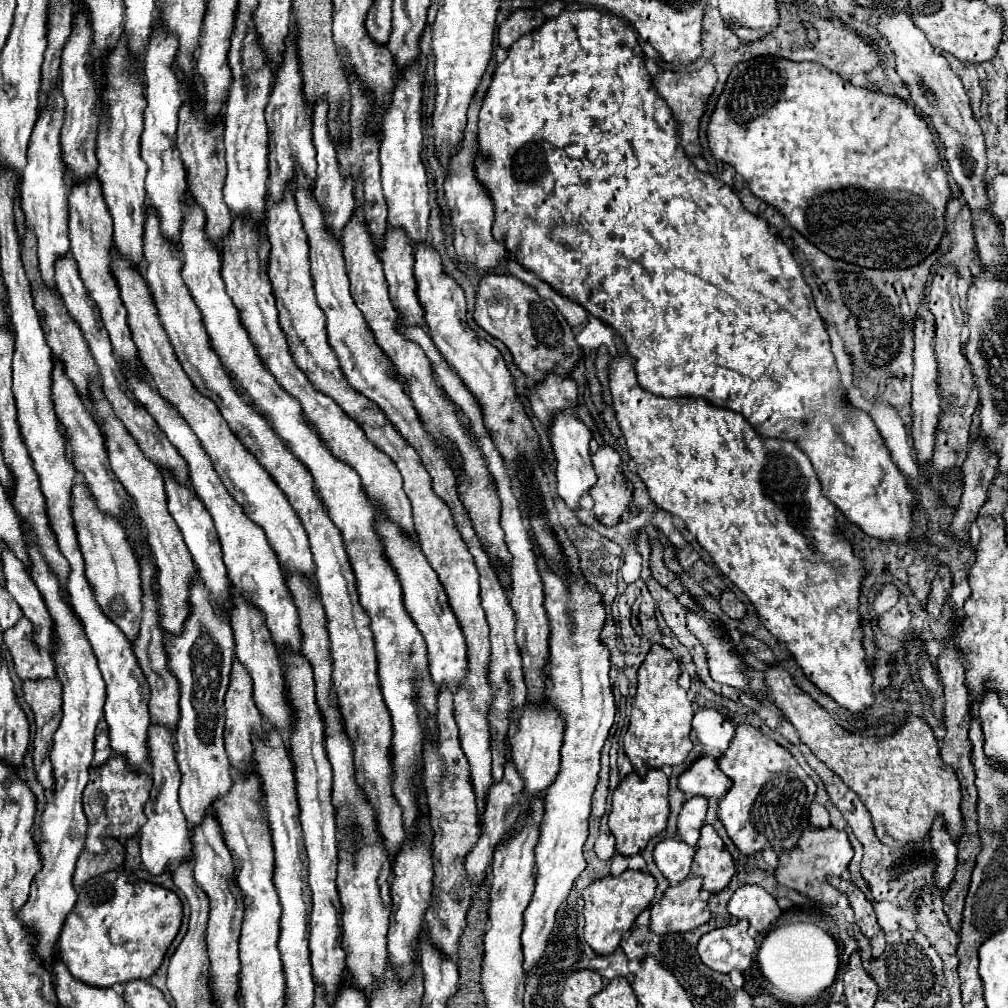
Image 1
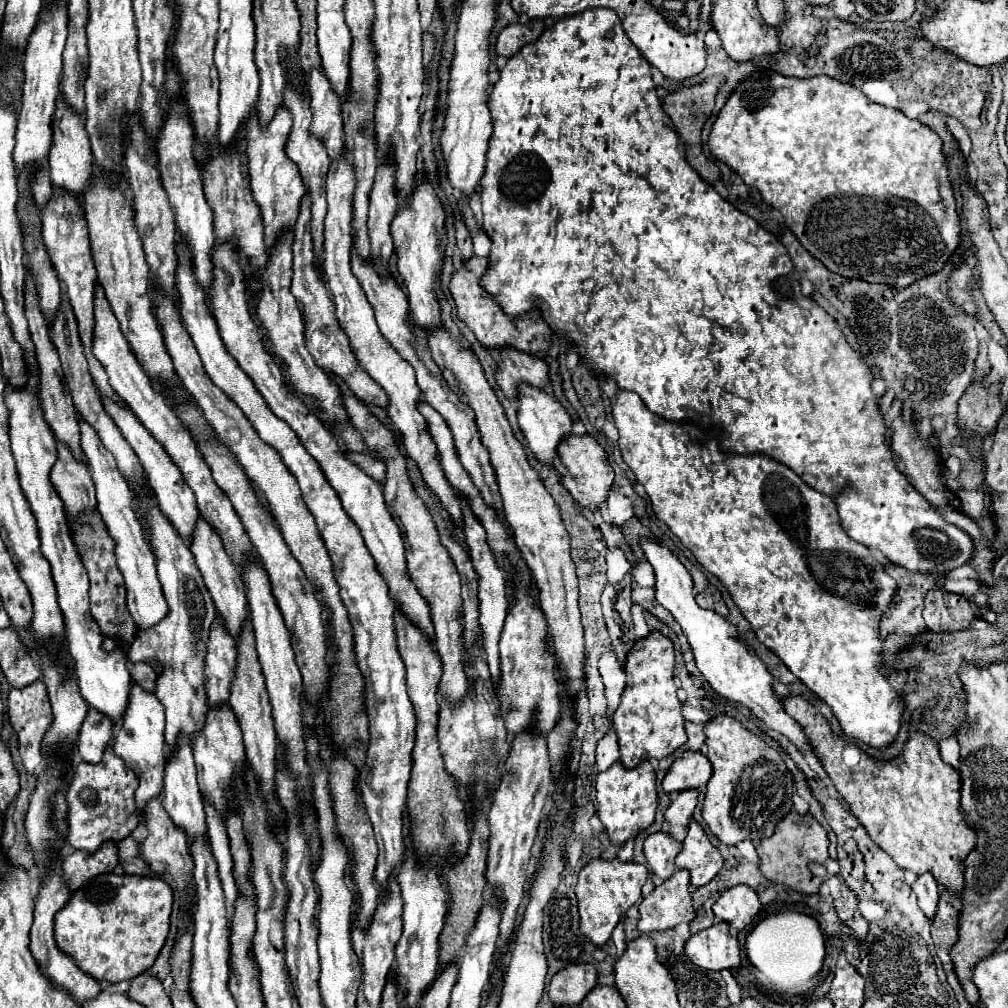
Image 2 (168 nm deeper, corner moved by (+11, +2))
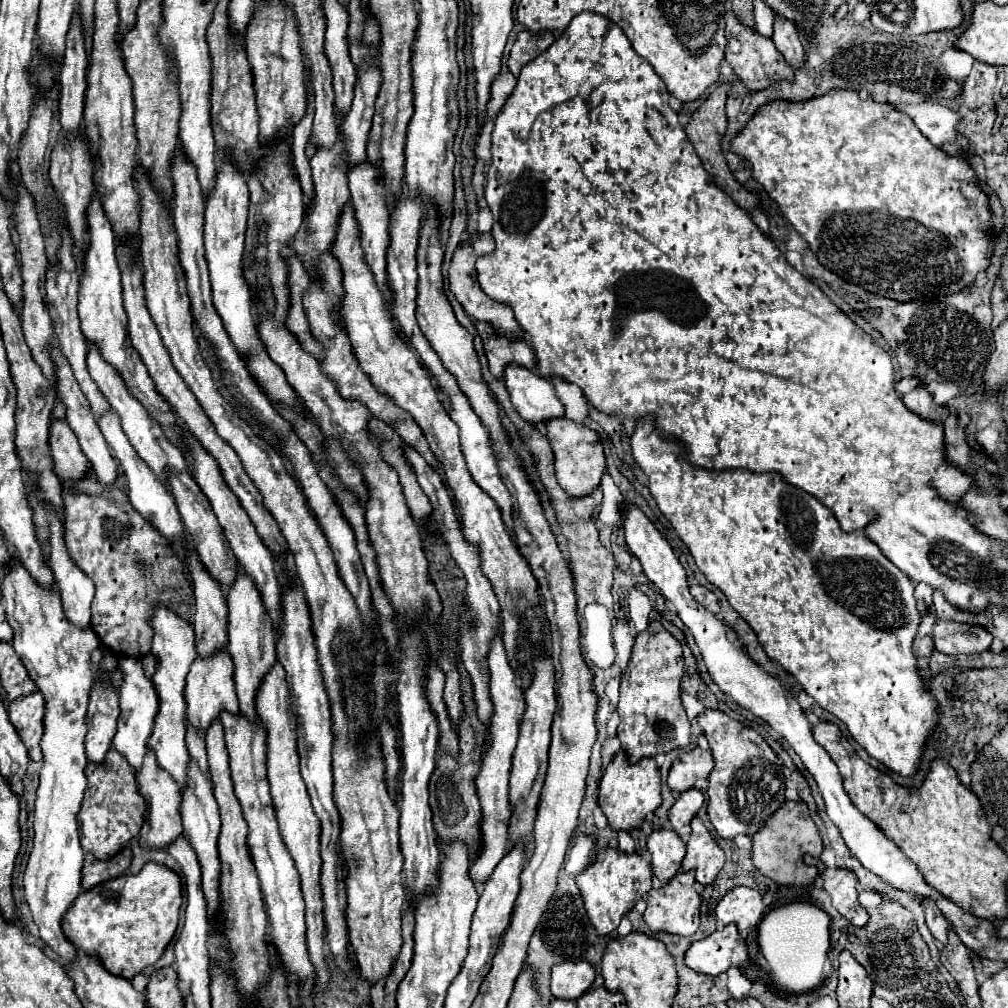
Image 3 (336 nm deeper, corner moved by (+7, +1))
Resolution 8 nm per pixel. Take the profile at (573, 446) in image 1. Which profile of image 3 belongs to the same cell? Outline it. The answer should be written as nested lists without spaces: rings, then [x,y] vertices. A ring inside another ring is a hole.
[[[509,365],[505,369],[505,385],[517,413],[533,427],[565,415],[561,401],[549,381],[529,369]]]

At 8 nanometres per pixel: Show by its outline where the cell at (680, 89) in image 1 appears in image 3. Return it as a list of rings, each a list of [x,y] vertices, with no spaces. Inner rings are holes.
[[[725,81],[723,85],[717,85],[715,91],[703,101],[703,105],[699,109],[695,109],[691,115],[689,115],[689,123],[685,127],[685,133],[689,137],[689,143],[695,147],[705,171],[711,175],[711,179],[715,181],[717,187],[721,187],[739,207],[743,207],[745,211],[753,209],[753,207],[759,207],[759,199],[749,193],[747,189],[743,189],[737,179],[731,175],[729,167],[727,167],[727,161],[723,157],[723,151],[721,151],[721,145],[719,145],[719,139],[721,135],[725,133],[725,125],[727,125],[727,117],[725,117],[725,101],[727,101],[727,93],[733,89],[733,83],[731,81]]]

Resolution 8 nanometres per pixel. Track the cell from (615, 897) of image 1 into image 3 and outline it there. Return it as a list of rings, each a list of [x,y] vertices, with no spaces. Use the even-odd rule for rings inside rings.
[[[601,849],[595,855],[595,861],[577,875],[577,887],[581,891],[585,911],[591,925],[599,935],[609,935],[619,927],[623,915],[627,915],[637,901],[641,901],[651,891],[651,865],[639,853],[623,853],[619,849]]]

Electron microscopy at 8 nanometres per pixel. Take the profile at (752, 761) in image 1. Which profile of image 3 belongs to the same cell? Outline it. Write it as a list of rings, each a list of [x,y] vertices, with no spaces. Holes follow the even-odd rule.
[[[707,709],[697,719],[715,759],[707,789],[709,819],[717,835],[723,839],[735,839],[737,835],[751,837],[785,801],[785,775],[781,771],[781,759],[753,727],[731,719],[721,711]]]

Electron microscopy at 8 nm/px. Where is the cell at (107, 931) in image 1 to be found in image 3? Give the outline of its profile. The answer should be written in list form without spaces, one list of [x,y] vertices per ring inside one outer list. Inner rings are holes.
[[[147,863],[137,875],[121,875],[117,879],[103,881],[93,889],[81,893],[69,907],[69,911],[63,915],[61,927],[65,937],[77,947],[79,953],[99,957],[101,965],[109,973],[133,979],[137,973],[153,965],[163,955],[165,947],[175,935],[179,921],[179,907],[181,907],[181,881],[177,873],[173,873],[163,865]]]

